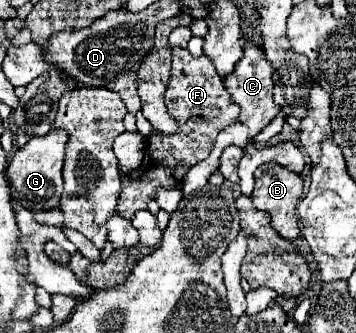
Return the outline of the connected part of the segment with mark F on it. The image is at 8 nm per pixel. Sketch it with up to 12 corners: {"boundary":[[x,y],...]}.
{"boundary":[[173,47],[175,135],[145,137],[117,211],[133,219],[177,187],[239,107],[213,63]]}

